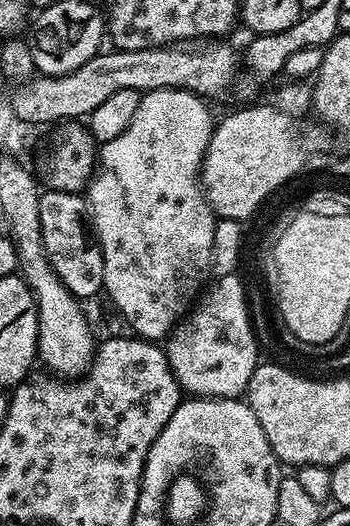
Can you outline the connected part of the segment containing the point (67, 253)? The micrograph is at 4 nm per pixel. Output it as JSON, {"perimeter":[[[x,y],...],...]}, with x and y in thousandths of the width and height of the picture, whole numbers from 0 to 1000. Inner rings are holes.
{"perimeter":[[[129,361],[114,373],[114,411],[120,413],[120,466],[177,542],[189,542],[189,549],[200,549],[200,557],[231,572],[249,572],[260,561],[289,559],[297,542],[297,485],[286,479],[286,464],[274,460],[263,437],[243,373],[211,363]]]}

